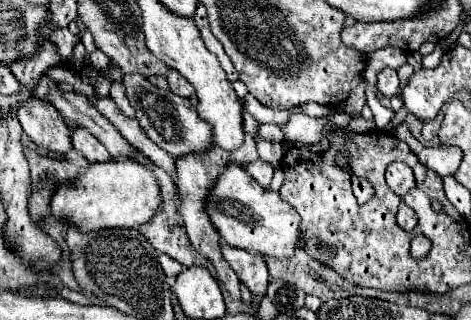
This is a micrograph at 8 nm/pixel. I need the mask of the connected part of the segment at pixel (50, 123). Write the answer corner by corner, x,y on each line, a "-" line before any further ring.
39,98
19,106
19,120
25,134
39,146
57,154
67,154
71,146
71,130
55,106
47,106

